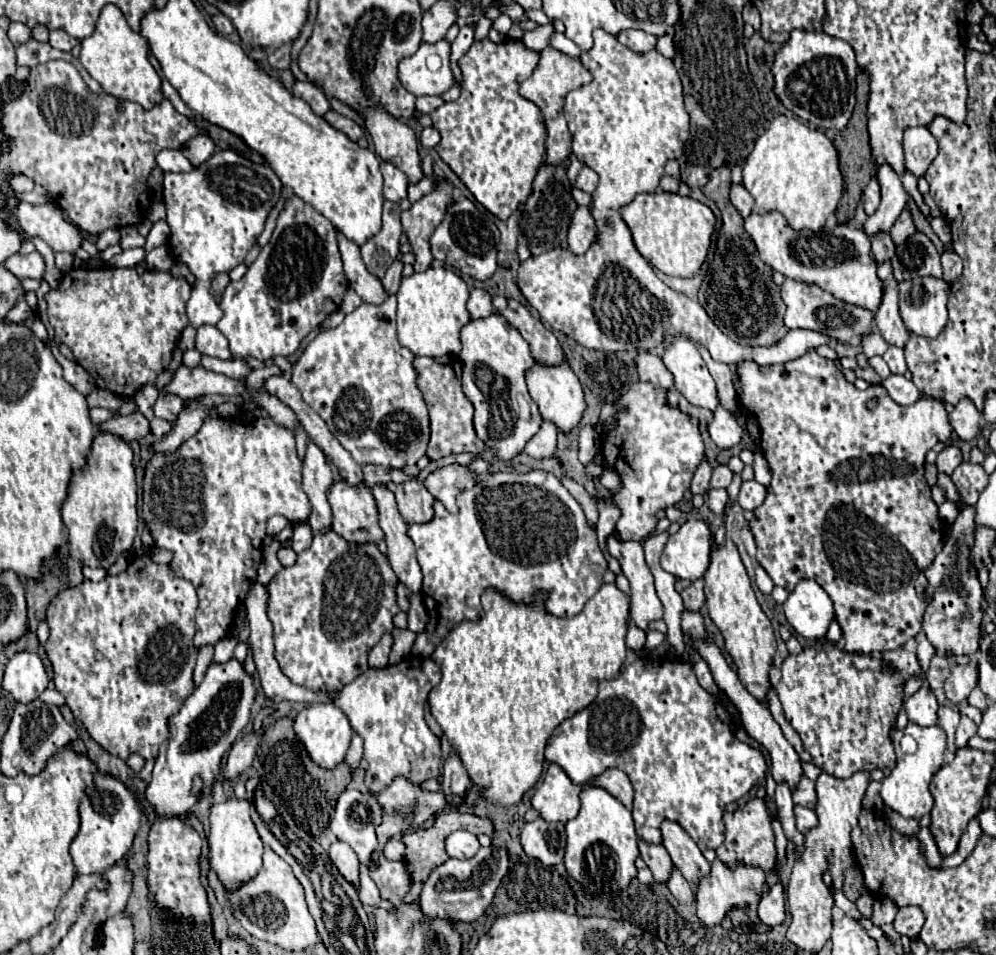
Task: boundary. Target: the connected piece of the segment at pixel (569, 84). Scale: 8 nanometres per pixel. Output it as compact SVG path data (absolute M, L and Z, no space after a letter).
M546 47L544 51L540 51L540 61L532 73L532 77L528 77L522 85L520 85L520 95L528 101L532 101L544 115L544 123L548 129L548 151L546 151L546 163L558 165L562 163L566 157L572 155L570 151L570 131L564 119L564 99L572 89L578 89L586 83L592 81L592 75L584 69L584 65L580 63L580 59L572 59L570 55L560 55L560 51Z

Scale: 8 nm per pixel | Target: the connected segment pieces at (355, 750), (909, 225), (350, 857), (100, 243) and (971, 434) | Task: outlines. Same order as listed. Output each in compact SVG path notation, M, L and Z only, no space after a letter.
M354 733L350 747L348 747L348 755L346 755L346 763L352 767L352 771L358 767L360 759L362 759L362 745L364 745L364 741L360 739L360 735Z
M908 207L900 213L898 221L894 223L894 227L890 229L890 235L894 239L894 243L902 243L906 237L910 237L912 233L916 233L916 225L912 219L912 213L908 211Z
M334 841L330 845L330 861L338 867L338 871L352 883L352 885L358 885L358 857L356 853L352 851L352 847L348 847L348 843L340 843L340 841Z
M106 229L106 231L98 237L96 247L98 247L98 251L104 251L106 247L112 247L112 245L118 245L118 243L120 243L120 233L118 233L118 229Z
M962 399L954 411L948 415L950 425L962 441L972 441L980 431L980 413L972 401Z

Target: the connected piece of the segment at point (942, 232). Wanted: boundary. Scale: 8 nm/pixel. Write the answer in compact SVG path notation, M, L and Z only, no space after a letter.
M934 217L934 219L932 219L932 229L934 229L934 233L940 237L940 241L946 245L946 249L948 249L948 251L954 251L954 249L952 249L950 227L948 227L948 223L946 223L942 217Z

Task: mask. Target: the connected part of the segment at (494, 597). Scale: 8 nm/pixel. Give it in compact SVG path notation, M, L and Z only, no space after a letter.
M604 583L596 595L584 605L584 609L576 615L576 617L556 617L552 613L546 611L546 605L544 605L544 599L540 599L540 593L548 593L548 591L536 591L534 593L534 599L532 603L516 603L512 599L508 599L504 593L500 593L498 589L494 587L488 587L484 593L482 593L482 605L484 605L484 617L480 621L460 621L450 633L448 637L434 649L434 653L430 655L436 663L440 663L442 667L442 681L430 691L430 709L432 709L432 715L436 717L436 721L440 723L442 731L446 733L446 737L452 741L454 749L458 751L464 767L468 769L468 775L472 779L472 783L480 785L484 791L482 791L482 797L486 797L488 801L494 801L498 805L512 805L512 803L518 803L522 799L522 795L532 789L536 785L536 781L540 779L542 775L542 769L544 769L544 747L546 747L546 741L548 737L552 735L552 731L564 721L564 719L570 719L574 713L582 711L584 707L588 707L594 699L596 699L596 683L600 683L600 679L614 679L618 673L620 673L620 667L626 659L626 645L624 645L624 637L626 637L626 631L628 631L628 607L630 607L630 601L626 597L626 593L622 593L614 583Z

